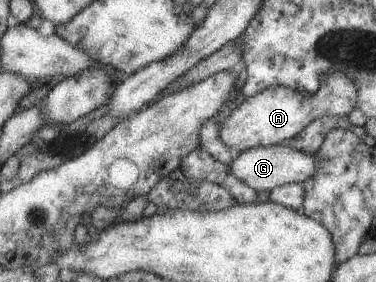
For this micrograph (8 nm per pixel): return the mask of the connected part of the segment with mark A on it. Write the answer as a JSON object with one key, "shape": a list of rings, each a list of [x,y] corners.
{"shape":[[[339,71],[323,73],[318,78],[317,90],[314,90],[312,93],[307,92],[305,89],[295,88],[291,90],[279,85],[266,86],[257,94],[247,97],[230,112],[223,124],[219,126],[219,138],[234,155],[248,148],[279,145],[283,141],[299,134],[312,120],[323,115],[346,117],[353,108],[357,107],[356,96],[356,84],[344,72]]]}

